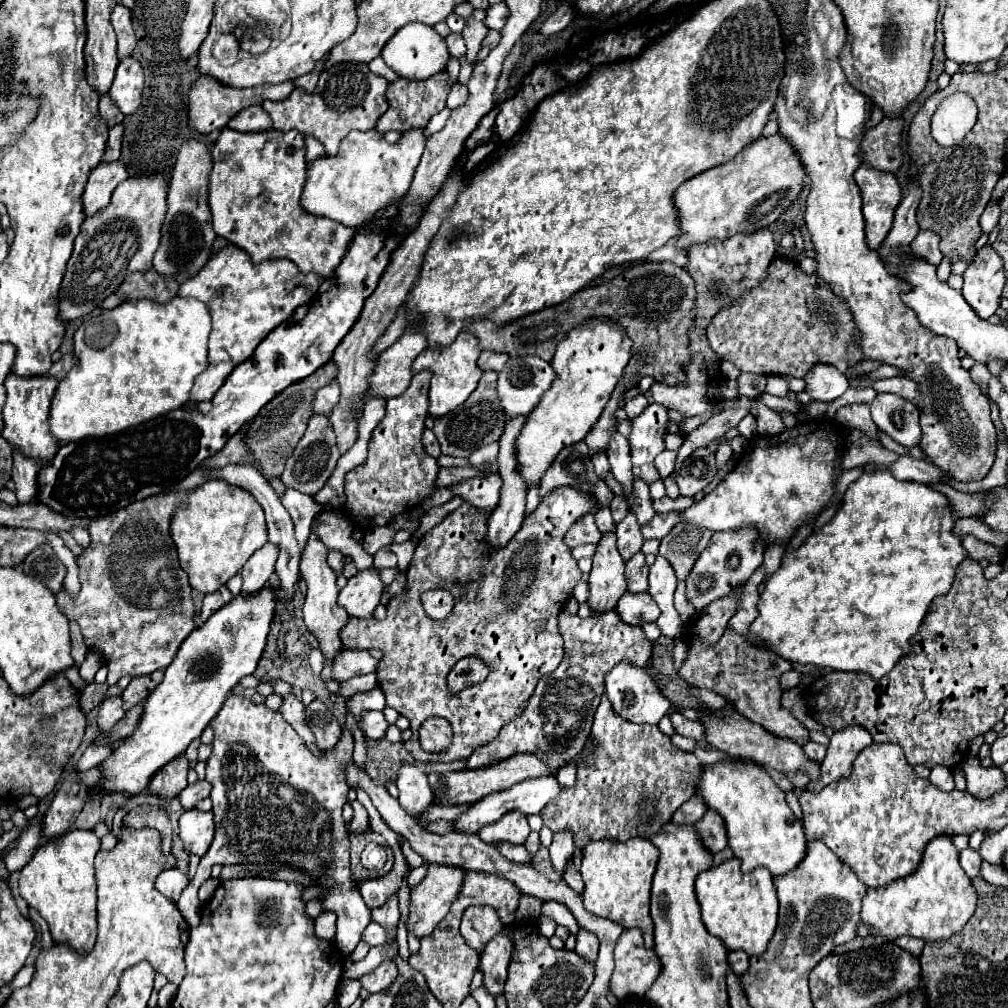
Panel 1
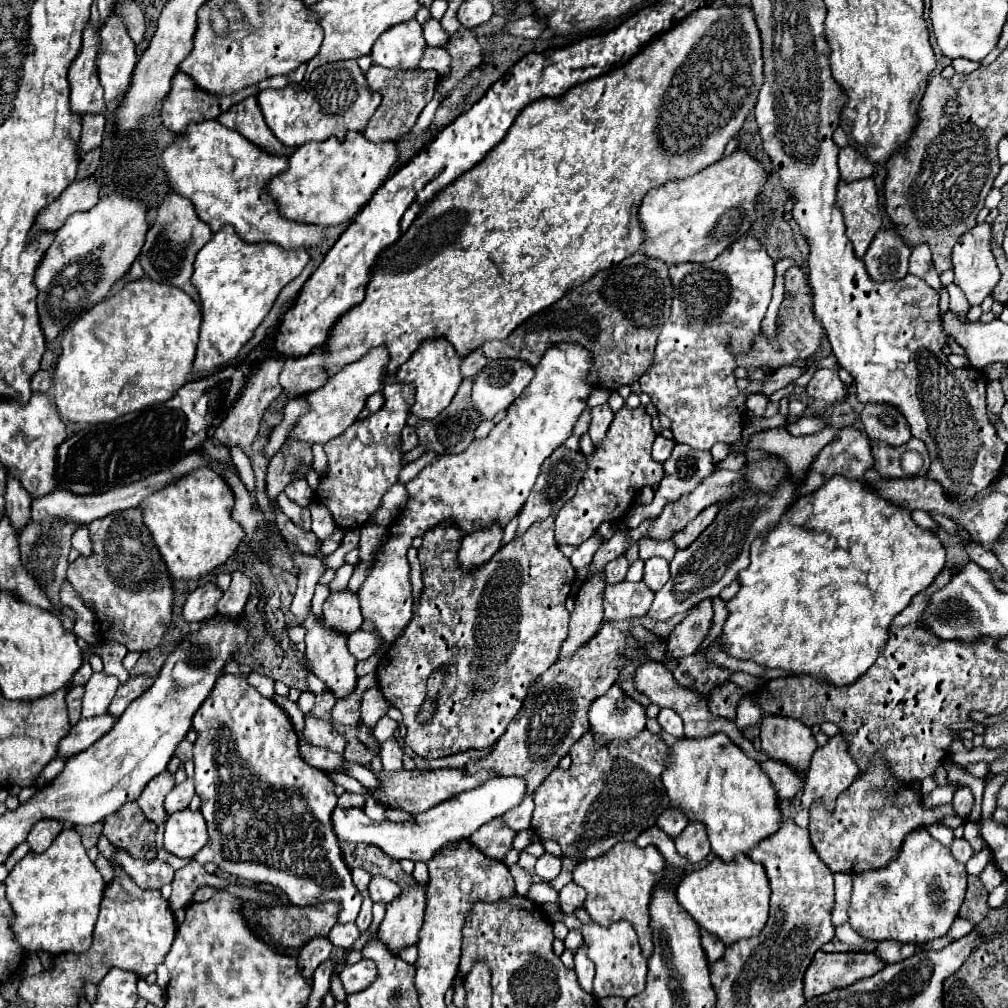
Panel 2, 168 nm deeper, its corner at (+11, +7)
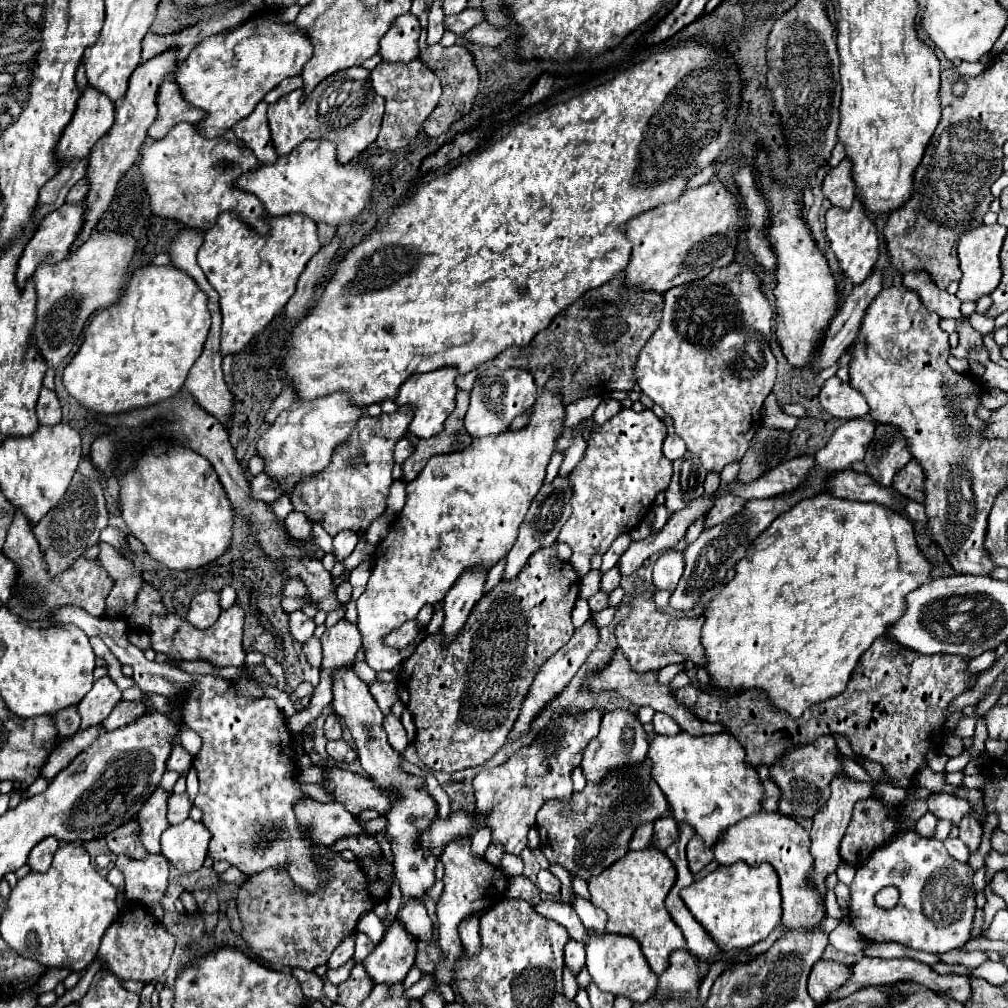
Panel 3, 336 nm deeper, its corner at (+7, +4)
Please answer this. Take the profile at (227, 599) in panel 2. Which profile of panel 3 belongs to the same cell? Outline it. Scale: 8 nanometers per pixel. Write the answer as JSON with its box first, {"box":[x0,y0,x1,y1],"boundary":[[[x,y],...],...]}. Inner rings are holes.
{"box":[149,605,245,667],"boundary":[[[233,605],[231,609],[223,611],[215,625],[205,631],[197,631],[193,625],[189,625],[187,619],[167,613],[163,617],[153,617],[151,629],[149,629],[149,639],[151,647],[157,653],[163,653],[167,657],[169,665],[179,665],[181,661],[209,661],[211,665],[217,667],[241,667],[245,665],[245,651],[243,651],[243,609],[239,605]]]}

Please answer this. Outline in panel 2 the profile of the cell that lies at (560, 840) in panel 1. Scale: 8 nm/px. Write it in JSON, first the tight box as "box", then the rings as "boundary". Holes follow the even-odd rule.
{"box":[535,852,561,882],"boundary":[[[543,852],[543,856],[535,864],[535,872],[543,882],[549,882],[549,880],[557,878],[559,870],[561,870],[561,858],[557,858],[549,852]]]}

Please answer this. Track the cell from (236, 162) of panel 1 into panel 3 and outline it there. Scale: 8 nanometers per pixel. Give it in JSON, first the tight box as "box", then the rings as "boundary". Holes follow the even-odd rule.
{"box":[139,123,267,233],"boundary":[[[181,123],[175,125],[163,139],[141,147],[139,173],[151,201],[149,207],[157,217],[173,219],[183,227],[189,225],[207,231],[215,225],[217,215],[229,209],[239,213],[259,233],[267,233],[263,203],[253,193],[243,193],[233,185],[239,175],[255,169],[257,165],[257,157],[253,157],[253,153],[237,141],[233,131],[227,131],[217,139],[205,139],[197,135],[191,123]]]}

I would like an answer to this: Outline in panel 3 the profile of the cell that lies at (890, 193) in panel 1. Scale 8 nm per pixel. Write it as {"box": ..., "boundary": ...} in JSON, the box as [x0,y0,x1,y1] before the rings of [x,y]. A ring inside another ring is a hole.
{"box":[825,199,879,285],"boundary":[[[859,199],[853,201],[853,207],[849,211],[831,207],[825,215],[825,221],[827,221],[825,235],[831,241],[831,249],[833,249],[835,257],[839,259],[839,265],[841,265],[845,277],[851,279],[853,285],[859,285],[873,271],[873,265],[877,263],[877,257],[879,257],[879,239],[877,239],[875,223],[867,217],[863,203]]]}

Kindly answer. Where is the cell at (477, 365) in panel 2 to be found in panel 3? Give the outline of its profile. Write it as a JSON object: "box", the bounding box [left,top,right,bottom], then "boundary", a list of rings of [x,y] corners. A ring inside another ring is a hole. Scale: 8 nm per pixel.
{"box":[455,371,479,391],"boundary":[[[471,371],[471,373],[465,373],[465,375],[457,375],[457,379],[455,379],[455,385],[457,385],[457,389],[471,391],[471,385],[473,385],[473,381],[475,381],[477,373],[479,373],[479,371]]]}

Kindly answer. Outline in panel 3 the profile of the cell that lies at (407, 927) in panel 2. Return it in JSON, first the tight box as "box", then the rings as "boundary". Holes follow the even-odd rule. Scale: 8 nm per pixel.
{"box":[363,921,417,985],"boundary":[[[397,921],[387,929],[383,941],[373,949],[373,953],[365,957],[363,967],[375,985],[401,983],[415,963],[415,953],[417,939],[411,937]]]}

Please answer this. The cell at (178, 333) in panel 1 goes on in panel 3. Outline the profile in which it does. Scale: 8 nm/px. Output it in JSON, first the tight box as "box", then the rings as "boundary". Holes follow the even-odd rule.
{"box":[63,265,211,415],"boundary":[[[173,265],[139,267],[119,301],[99,311],[87,325],[83,345],[63,371],[63,383],[71,397],[75,397],[89,411],[101,415],[125,413],[161,403],[181,391],[189,369],[201,355],[209,327],[211,313],[207,309],[207,295],[199,289],[193,277],[181,273],[181,269],[173,269]]]}

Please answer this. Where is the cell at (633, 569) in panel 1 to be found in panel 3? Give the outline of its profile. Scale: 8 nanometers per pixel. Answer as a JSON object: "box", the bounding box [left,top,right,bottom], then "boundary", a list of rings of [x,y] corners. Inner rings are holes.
{"box":[601,569,621,593],"boundary":[[[611,569],[611,571],[607,571],[605,575],[603,575],[603,579],[601,579],[601,591],[605,591],[605,593],[611,593],[617,585],[619,585],[619,581],[621,581],[621,575],[619,575],[619,569]]]}

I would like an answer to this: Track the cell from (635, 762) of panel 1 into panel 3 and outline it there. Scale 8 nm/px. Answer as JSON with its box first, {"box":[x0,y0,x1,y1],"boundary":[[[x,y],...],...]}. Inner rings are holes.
{"box":[537,759,667,883],"boundary":[[[649,759],[643,765],[637,765],[637,769],[621,769],[615,773],[609,773],[601,785],[587,783],[583,791],[573,793],[569,803],[561,801],[547,801],[541,811],[537,813],[537,831],[541,833],[541,851],[547,857],[549,863],[557,863],[565,867],[573,877],[579,877],[589,883],[589,879],[601,875],[609,865],[613,865],[617,859],[621,859],[629,851],[629,837],[633,831],[647,823],[657,821],[667,813],[667,801],[661,789],[657,789],[657,783],[653,781],[649,773]]]}

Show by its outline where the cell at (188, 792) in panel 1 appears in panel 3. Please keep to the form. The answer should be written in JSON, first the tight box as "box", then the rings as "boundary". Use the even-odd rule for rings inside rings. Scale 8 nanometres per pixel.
{"box":[167,793,191,825],"boundary":[[[183,793],[183,795],[171,795],[169,797],[169,811],[167,811],[169,823],[171,825],[183,823],[189,817],[189,809],[191,809],[191,803],[189,803],[187,793]]]}

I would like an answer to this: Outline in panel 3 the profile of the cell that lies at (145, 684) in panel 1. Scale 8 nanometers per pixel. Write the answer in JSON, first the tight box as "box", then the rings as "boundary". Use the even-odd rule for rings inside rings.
{"box":[101,701,145,731],"boundary":[[[121,701],[101,725],[103,725],[105,731],[115,731],[119,727],[125,727],[125,725],[137,721],[137,717],[141,717],[141,715],[145,715],[145,705],[143,703],[139,703],[139,701],[133,701],[133,703]]]}

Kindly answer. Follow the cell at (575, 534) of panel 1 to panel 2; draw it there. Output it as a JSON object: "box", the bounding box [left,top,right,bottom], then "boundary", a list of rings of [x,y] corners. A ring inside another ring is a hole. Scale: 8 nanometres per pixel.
{"box":[555,406,663,546],"boundary":[[[645,406],[635,410],[621,408],[615,414],[613,424],[601,446],[597,446],[593,456],[587,456],[589,468],[583,480],[577,484],[577,492],[571,502],[555,516],[555,540],[559,544],[573,544],[579,546],[589,536],[593,536],[595,528],[603,520],[619,520],[625,512],[629,512],[631,504],[635,502],[637,492],[643,486],[659,484],[663,478],[663,466],[651,458],[651,444],[655,440],[655,432],[651,428],[651,416],[647,414]]]}

